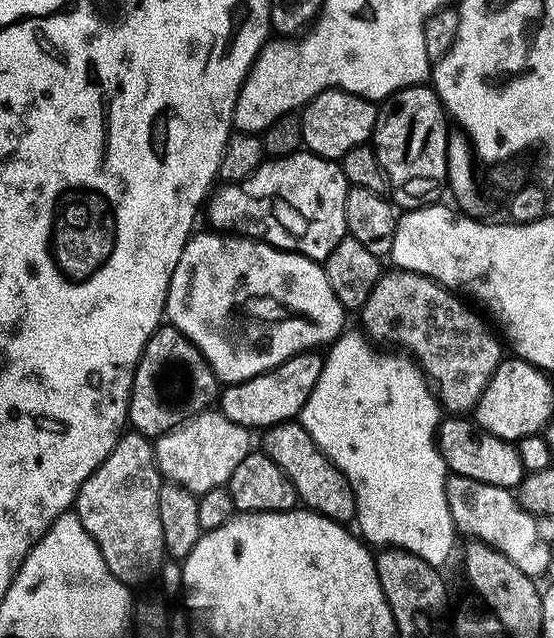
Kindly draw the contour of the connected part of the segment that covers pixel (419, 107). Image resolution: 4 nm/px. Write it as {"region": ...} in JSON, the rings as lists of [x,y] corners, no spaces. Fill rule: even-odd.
{"region":[[[415,82],[407,88],[399,88],[378,108],[378,121],[374,124],[372,147],[380,166],[386,175],[389,195],[399,209],[426,207],[443,199],[442,190],[447,187],[446,167],[448,166],[448,138],[450,132],[448,113],[442,106],[442,99],[433,87]]]}

